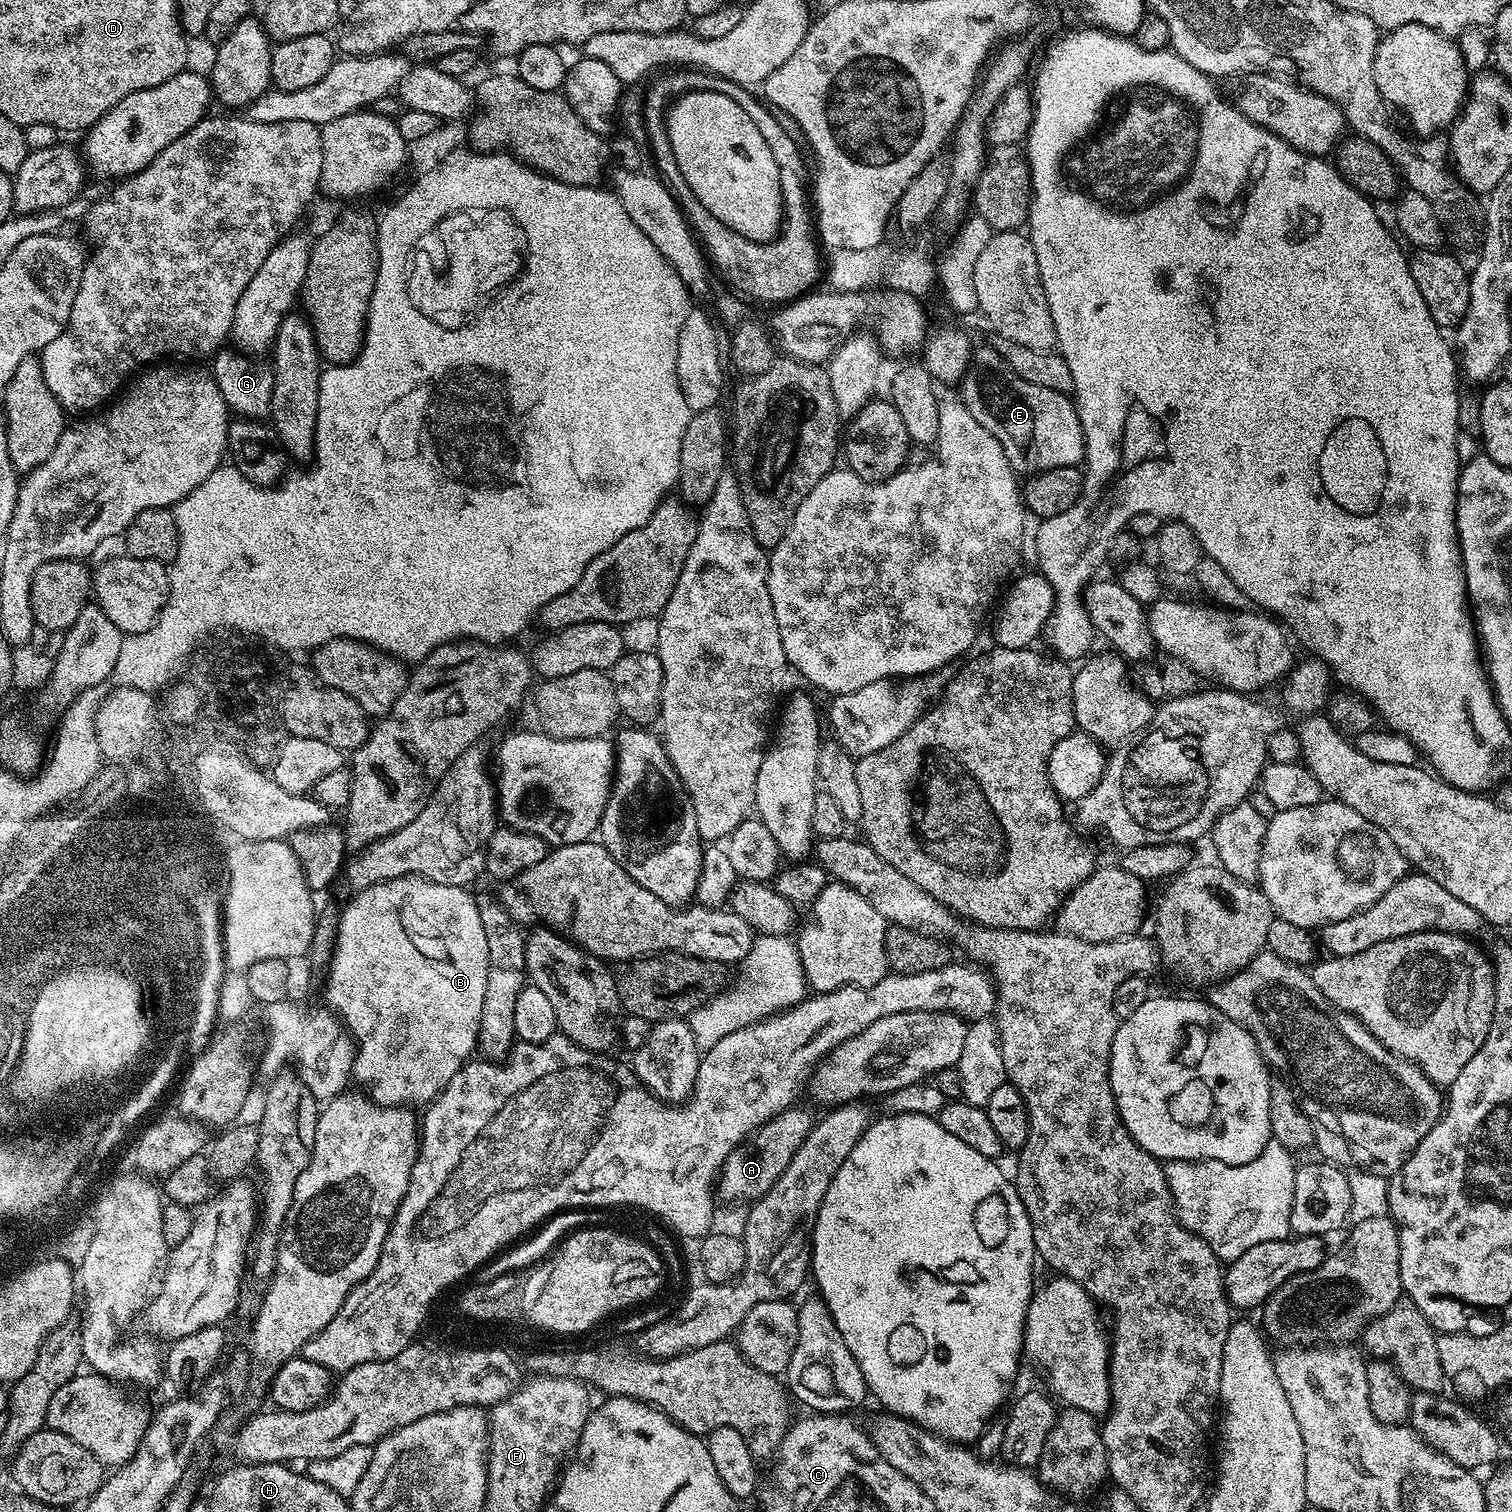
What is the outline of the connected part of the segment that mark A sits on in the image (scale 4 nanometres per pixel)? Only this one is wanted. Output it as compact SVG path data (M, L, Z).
M793 1106L760 1125L732 1151L721 1166L718 1177L719 1199L724 1199L728 1204L740 1204L743 1200L755 1202L764 1196L766 1190L770 1190L770 1186L782 1178L782 1170L790 1166L790 1158L794 1158L798 1146L802 1146L810 1134L813 1123L814 1115L810 1109Z

